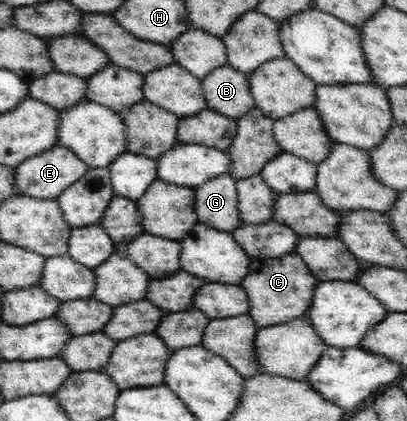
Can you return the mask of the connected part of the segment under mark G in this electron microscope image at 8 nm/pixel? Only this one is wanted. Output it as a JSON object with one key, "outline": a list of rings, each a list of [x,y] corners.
{"outline":[[[229,174],[212,177],[194,188],[194,212],[197,214],[198,221],[209,224],[217,230],[231,233],[236,227],[245,224],[239,219],[237,204],[236,179]]]}

